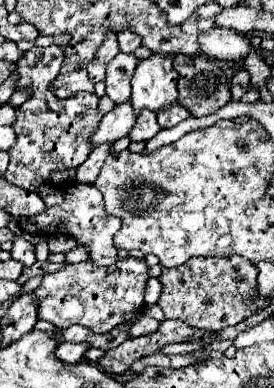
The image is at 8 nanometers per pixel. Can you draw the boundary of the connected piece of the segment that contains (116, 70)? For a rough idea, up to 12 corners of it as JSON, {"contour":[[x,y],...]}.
{"contour":[[118,53],[108,65],[106,95],[116,105],[130,99],[138,59]]}

